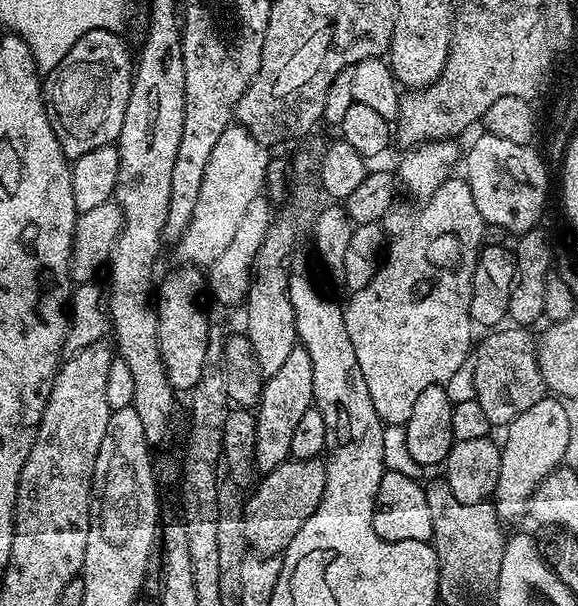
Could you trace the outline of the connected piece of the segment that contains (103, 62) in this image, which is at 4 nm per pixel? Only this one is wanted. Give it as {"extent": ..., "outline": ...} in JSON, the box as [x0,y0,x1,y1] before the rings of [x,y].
{"extent":[42,30,135,160],"outline":[[[89,30],[72,44],[72,48],[42,78],[42,99],[46,101],[46,115],[52,124],[52,132],[56,132],[56,140],[60,140],[60,148],[68,160],[84,156],[84,152],[92,152],[92,148],[109,146],[117,143],[120,128],[124,128],[124,112],[128,109],[128,96],[134,83],[135,59],[130,58],[130,50],[121,38],[118,30]]]}

